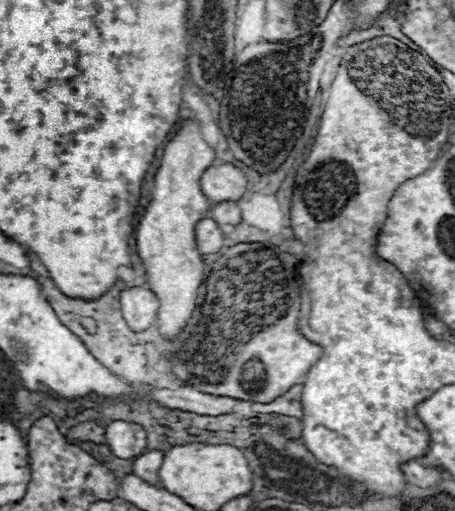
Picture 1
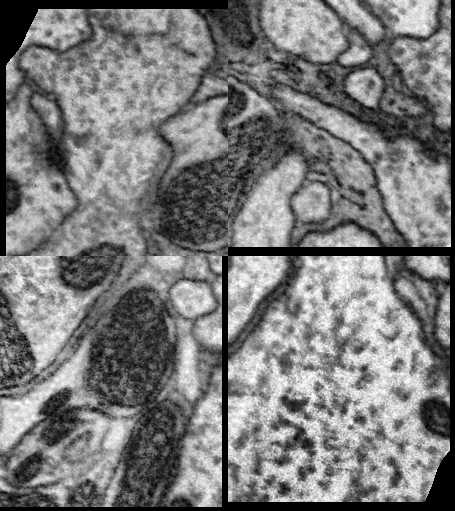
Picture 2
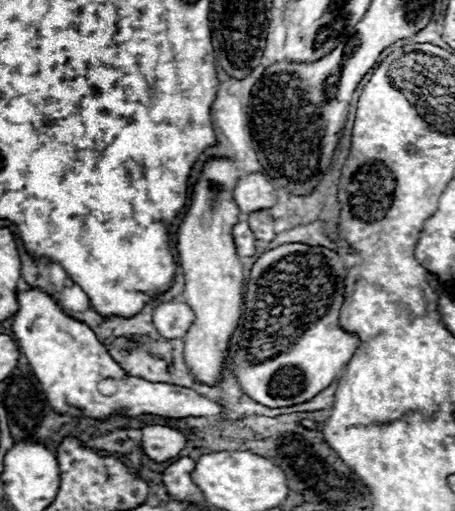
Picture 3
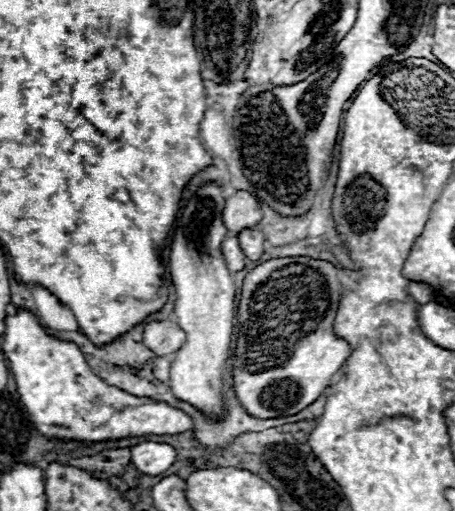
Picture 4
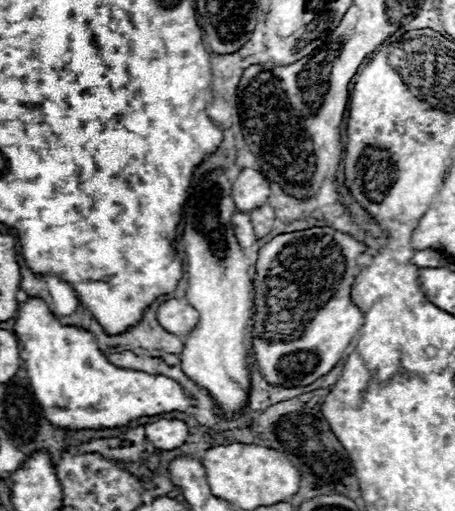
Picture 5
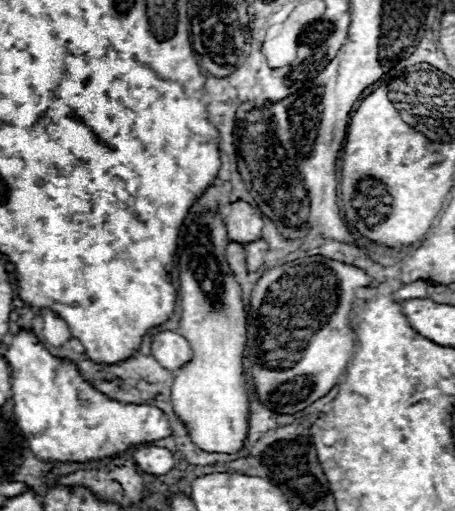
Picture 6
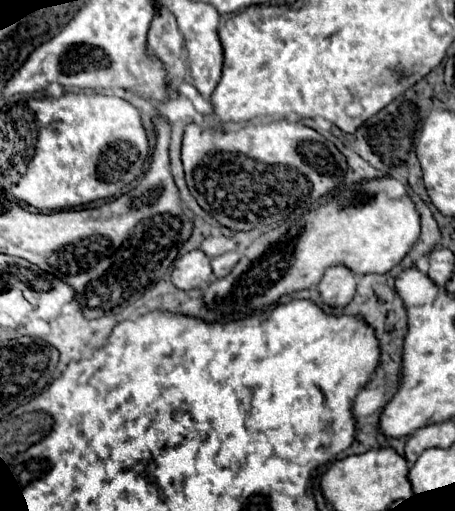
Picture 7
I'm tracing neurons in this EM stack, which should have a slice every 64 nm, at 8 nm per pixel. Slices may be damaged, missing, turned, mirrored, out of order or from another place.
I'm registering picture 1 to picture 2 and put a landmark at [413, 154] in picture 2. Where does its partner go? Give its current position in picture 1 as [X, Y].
[61, 393]

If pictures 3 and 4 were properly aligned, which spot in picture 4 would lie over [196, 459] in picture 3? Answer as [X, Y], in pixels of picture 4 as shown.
[185, 472]

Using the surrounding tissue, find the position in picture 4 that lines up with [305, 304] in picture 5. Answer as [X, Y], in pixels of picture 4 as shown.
[295, 333]

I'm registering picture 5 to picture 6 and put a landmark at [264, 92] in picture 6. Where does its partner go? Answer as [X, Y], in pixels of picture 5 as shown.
[268, 64]

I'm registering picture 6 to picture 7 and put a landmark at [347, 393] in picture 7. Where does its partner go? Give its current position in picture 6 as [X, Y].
[71, 324]

